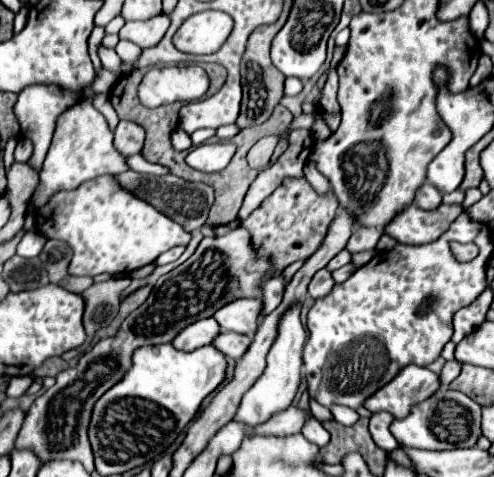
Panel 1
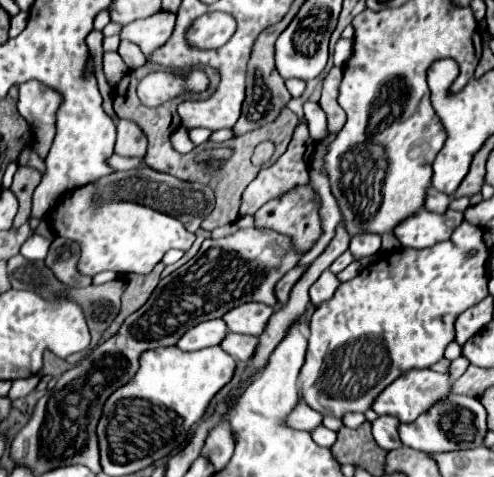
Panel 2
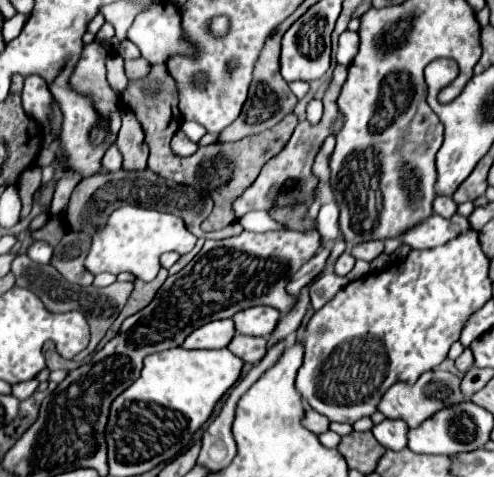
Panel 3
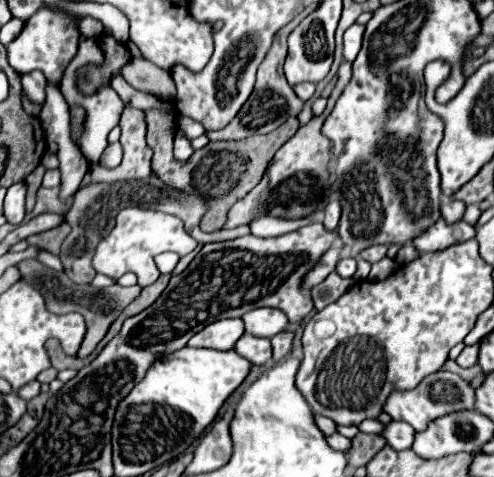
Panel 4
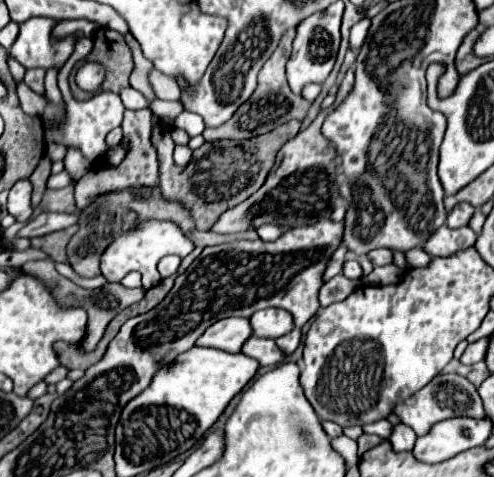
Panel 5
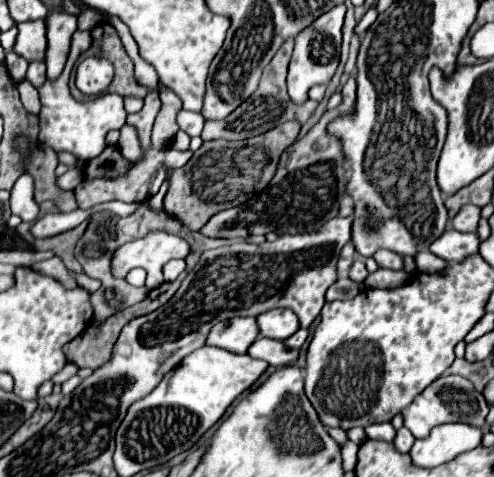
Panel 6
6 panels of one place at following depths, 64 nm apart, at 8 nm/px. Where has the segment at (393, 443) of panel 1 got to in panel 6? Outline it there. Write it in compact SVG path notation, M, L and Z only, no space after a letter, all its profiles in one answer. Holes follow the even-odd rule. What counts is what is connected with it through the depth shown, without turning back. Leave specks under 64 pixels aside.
M402 426L398 432L396 432L396 438L394 438L394 446L396 446L396 450L398 452L410 452L410 448L412 448L412 444L414 444L414 436Z

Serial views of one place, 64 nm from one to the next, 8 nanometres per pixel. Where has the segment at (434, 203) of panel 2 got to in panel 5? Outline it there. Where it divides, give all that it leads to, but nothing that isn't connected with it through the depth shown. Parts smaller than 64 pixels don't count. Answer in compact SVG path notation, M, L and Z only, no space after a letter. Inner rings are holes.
M462 202L462 204L458 204L458 206L448 214L446 224L448 224L450 228L464 228L464 226L470 224L470 218L474 216L474 212L476 212L476 208L474 208L472 204Z

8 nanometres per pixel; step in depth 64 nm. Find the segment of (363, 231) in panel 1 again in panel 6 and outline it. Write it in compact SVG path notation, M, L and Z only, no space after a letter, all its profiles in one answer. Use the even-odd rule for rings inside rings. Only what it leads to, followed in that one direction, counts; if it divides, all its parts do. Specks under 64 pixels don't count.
M380 250L376 252L374 260L378 262L380 268L390 268L390 270L404 270L404 260L400 254L396 252L388 252L388 250Z

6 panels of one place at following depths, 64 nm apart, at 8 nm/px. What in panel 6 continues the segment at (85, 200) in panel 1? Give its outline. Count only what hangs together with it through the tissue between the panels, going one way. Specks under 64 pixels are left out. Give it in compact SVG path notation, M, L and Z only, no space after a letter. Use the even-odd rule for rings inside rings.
M150 232L146 238L128 242L116 250L114 260L114 276L124 278L132 268L140 266L148 272L146 288L158 288L162 278L162 268L168 260L186 258L190 254L188 242L180 236L166 234L166 232Z

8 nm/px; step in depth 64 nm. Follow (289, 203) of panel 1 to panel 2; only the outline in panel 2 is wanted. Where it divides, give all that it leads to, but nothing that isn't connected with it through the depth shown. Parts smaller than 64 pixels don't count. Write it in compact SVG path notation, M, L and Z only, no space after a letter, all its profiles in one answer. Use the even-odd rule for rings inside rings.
M296 188L280 196L280 200L260 208L260 212L254 216L260 230L272 228L276 232L288 234L292 240L296 240L296 244L300 244L300 248L310 250L322 234L312 188Z

